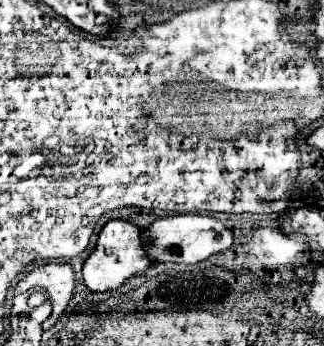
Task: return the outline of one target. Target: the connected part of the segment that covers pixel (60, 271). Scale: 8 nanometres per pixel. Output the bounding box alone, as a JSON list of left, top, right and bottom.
[16,262,76,330]

